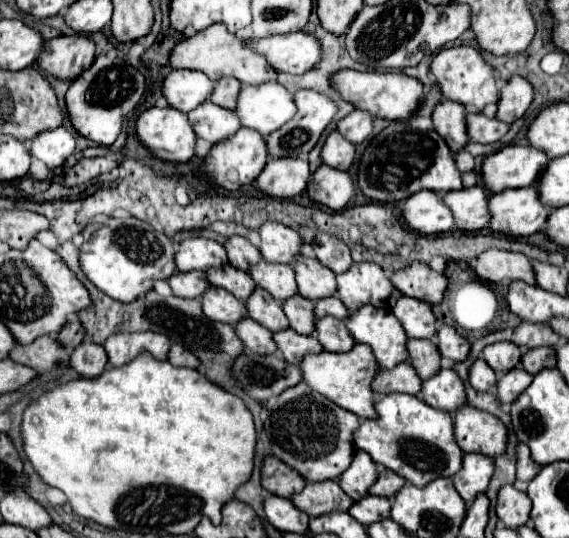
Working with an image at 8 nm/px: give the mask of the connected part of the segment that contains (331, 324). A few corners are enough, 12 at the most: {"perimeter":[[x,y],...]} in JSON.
{"perimeter":[[317,318],[323,350],[349,352],[355,344],[343,320]]}

